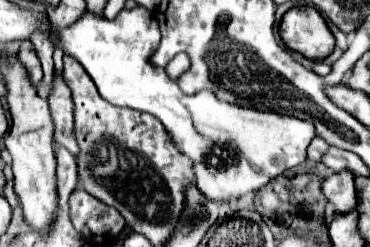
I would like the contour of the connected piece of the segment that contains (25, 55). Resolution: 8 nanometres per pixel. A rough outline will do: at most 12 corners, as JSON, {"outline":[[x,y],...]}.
{"outline":[[30,40],[20,42],[18,58],[34,84],[42,80],[42,66]]}

